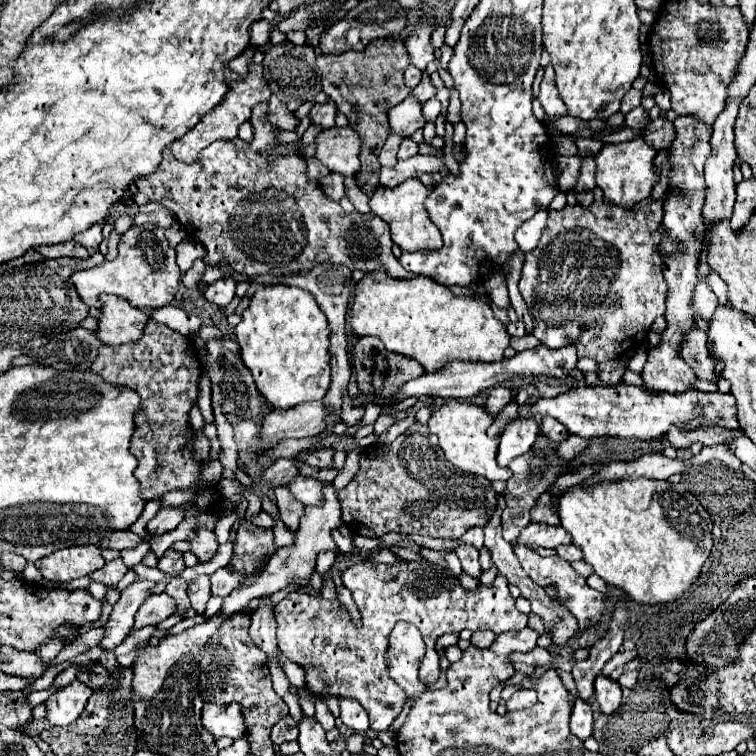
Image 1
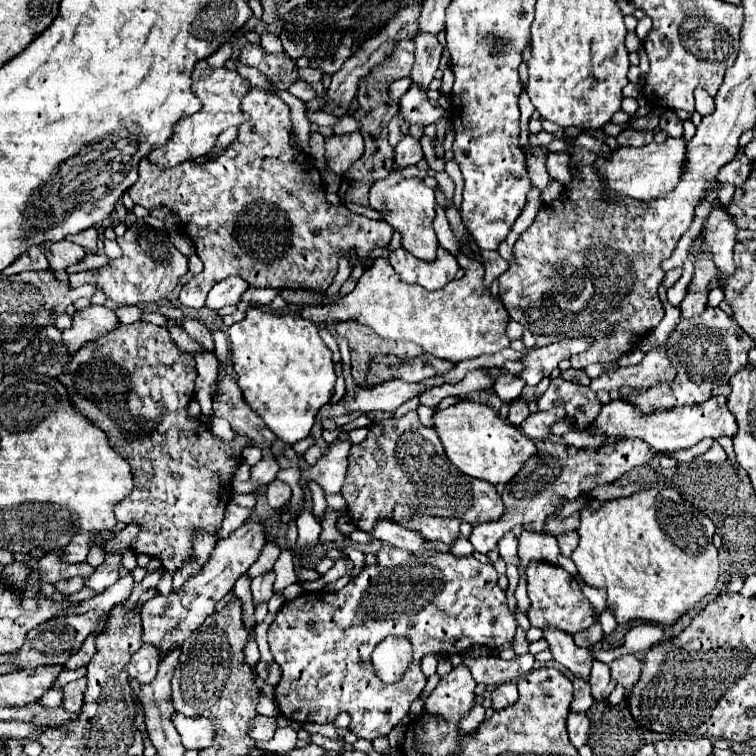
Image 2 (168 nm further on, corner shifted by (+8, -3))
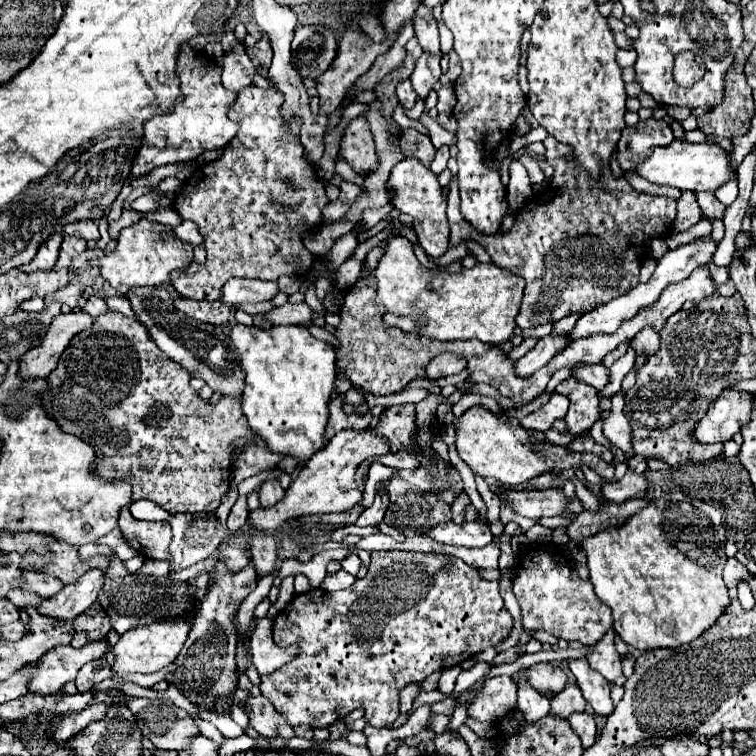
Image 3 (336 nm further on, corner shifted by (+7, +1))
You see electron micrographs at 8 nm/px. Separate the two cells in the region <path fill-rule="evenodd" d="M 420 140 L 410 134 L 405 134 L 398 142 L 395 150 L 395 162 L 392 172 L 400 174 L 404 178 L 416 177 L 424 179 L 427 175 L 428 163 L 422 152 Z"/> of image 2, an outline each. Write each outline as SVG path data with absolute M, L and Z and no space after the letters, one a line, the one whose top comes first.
M405 134L394 148L395 163L401 167L416 165L424 157L420 145L419 139L415 139L410 134Z
M422 158L416 165L401 167L397 163L393 163L392 172L400 174L404 178L416 177L424 179L427 175L428 163L425 158Z

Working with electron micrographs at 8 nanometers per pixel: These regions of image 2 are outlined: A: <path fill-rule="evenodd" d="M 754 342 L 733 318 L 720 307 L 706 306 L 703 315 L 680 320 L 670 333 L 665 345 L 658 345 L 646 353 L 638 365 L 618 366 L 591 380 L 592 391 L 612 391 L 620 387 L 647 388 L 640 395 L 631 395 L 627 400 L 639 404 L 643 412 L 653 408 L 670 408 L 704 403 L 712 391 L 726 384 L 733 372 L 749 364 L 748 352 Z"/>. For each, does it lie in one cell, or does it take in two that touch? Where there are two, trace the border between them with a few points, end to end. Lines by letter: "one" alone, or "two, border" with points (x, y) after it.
A: two, border (665, 345), (668, 358), (675, 366), (676, 376), (668, 384), (654, 385), (647, 388)

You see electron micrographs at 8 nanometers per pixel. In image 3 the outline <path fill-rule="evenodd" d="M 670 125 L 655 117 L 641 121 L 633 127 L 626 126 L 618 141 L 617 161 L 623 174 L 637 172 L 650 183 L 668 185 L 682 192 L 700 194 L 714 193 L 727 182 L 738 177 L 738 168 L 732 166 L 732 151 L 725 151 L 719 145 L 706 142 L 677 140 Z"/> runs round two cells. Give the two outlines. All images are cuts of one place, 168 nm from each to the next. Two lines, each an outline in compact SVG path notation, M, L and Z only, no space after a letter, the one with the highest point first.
M655 117L644 121L639 120L639 123L633 127L626 126L618 141L617 151L617 161L619 161L619 167L621 167L623 174L628 171L635 173L637 166L643 163L644 159L649 158L655 147L668 147L672 141L676 140L669 126L664 120L659 121Z
M676 139L668 147L655 147L649 158L637 166L636 172L650 183L668 185L682 192L714 193L731 179L738 177L738 168L732 166L731 154L732 151L725 151L710 141L687 143Z

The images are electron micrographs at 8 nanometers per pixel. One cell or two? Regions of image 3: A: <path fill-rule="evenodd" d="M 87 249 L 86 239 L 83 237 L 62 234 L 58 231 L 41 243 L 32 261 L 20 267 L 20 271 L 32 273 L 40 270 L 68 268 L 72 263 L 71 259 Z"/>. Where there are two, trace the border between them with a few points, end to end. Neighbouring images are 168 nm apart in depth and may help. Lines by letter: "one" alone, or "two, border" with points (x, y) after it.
A: two, border (63, 234), (58, 255), (52, 267), (53, 269)

